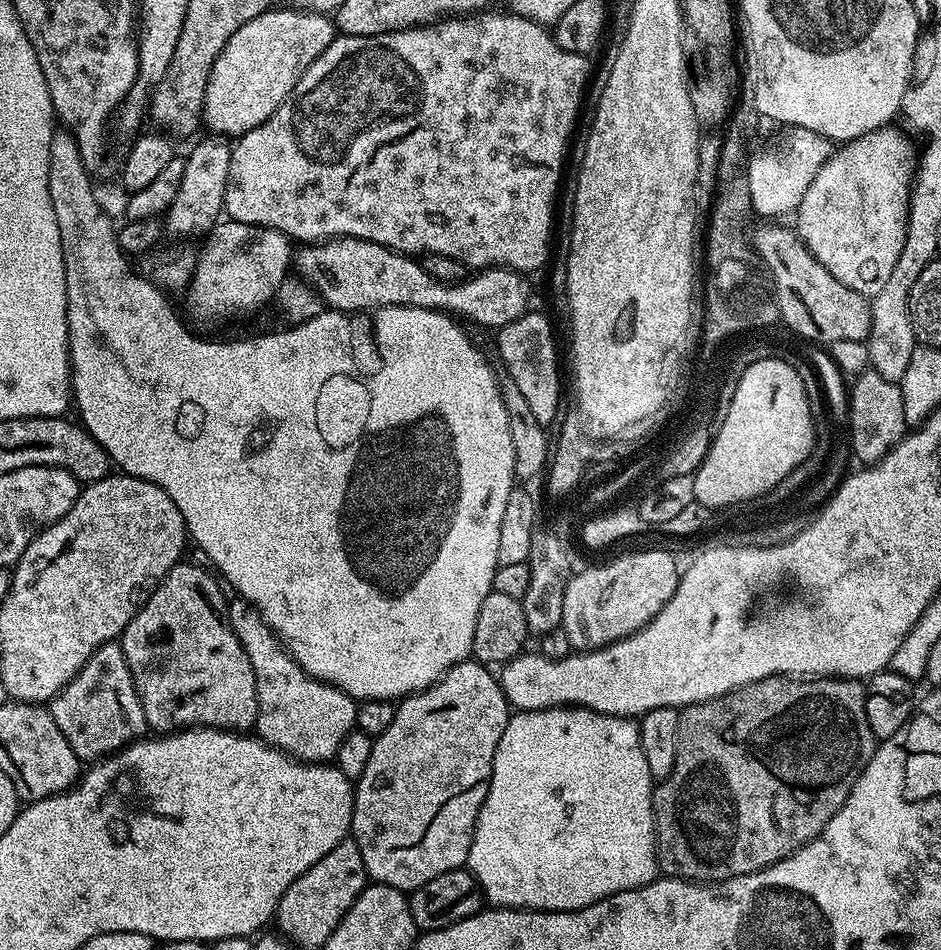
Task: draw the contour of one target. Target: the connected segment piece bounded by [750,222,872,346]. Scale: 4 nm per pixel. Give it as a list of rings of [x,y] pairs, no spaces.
[[[768,222],[765,228],[751,233],[750,243],[760,257],[769,277],[770,283],[776,293],[776,304],[780,307],[780,320],[788,323],[800,336],[808,340],[821,340],[824,346],[831,346],[834,342],[843,340],[867,341],[870,322],[872,321],[872,305],[869,297],[850,290],[850,286],[842,286],[814,254],[800,240],[800,236],[791,227],[783,228],[783,223]]]

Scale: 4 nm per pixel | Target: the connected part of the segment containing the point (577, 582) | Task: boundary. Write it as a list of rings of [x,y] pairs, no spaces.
[[[656,548],[620,556],[597,568],[579,569],[566,586],[566,598],[562,598],[562,626],[573,649],[604,648],[645,628],[674,594],[680,573],[675,558]]]

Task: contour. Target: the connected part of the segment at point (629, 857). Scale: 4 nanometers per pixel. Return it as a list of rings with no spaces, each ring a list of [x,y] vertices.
[[[579,706],[547,708],[533,712],[513,711],[506,722],[506,730],[502,730],[502,738],[498,738],[498,750],[494,750],[492,777],[488,783],[484,805],[476,819],[467,871],[476,879],[483,899],[489,905],[538,912],[577,912],[580,908],[605,900],[607,896],[646,886],[658,876],[656,819],[652,813],[653,791],[654,781],[650,766],[646,766],[646,754],[642,754],[640,725],[635,719],[602,714]]]

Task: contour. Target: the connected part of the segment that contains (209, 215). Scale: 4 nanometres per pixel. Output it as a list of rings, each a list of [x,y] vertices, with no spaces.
[[[224,138],[197,139],[189,156],[183,157],[182,186],[166,213],[166,232],[172,236],[203,237],[221,219],[226,198],[226,178],[230,174],[232,144]]]

